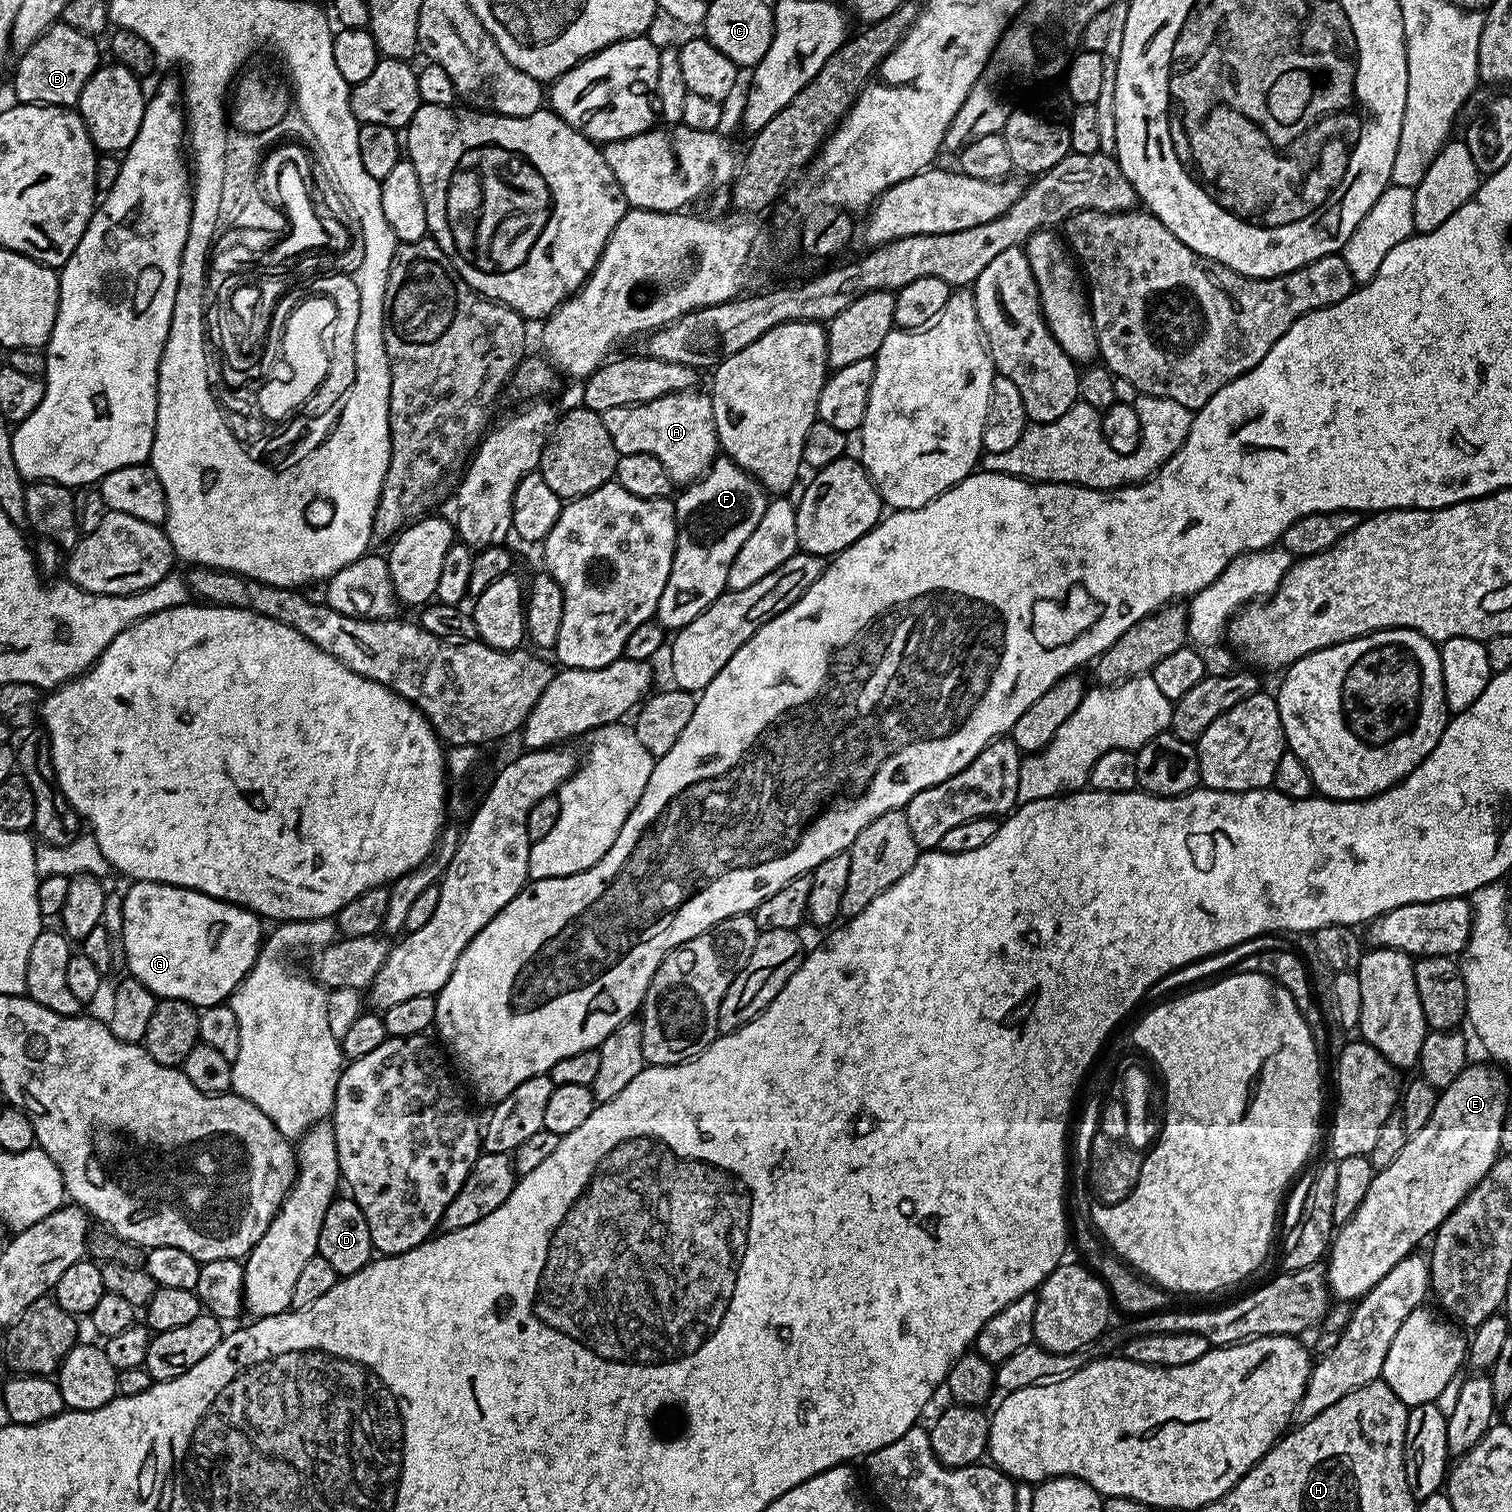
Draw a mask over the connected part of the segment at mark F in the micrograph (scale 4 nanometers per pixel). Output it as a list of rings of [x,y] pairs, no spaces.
[[[717,458],[712,467],[690,485],[683,489],[680,497],[675,497],[676,505],[676,549],[674,562],[670,566],[670,578],[666,578],[666,590],[662,590],[662,598],[658,598],[656,623],[666,630],[679,630],[698,614],[702,614],[728,587],[730,562],[734,562],[734,554],[742,550],[742,542],[750,538],[754,526],[762,522],[762,514],[766,514],[769,493],[760,487],[760,483],[746,470],[742,470],[730,459]]]

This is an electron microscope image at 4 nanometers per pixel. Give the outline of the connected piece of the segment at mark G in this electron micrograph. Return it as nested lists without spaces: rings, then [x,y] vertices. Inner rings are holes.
[[[137,880],[123,893],[122,938],[125,939],[127,975],[133,976],[157,998],[185,1000],[197,1009],[223,1004],[246,978],[262,947],[261,917],[248,908],[216,900],[189,888],[159,884],[157,880]]]

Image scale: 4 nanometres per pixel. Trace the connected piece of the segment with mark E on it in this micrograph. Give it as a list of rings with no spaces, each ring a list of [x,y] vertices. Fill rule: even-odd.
[[[1469,1063],[1450,1086],[1442,1089],[1436,1098],[1434,1114],[1430,1114],[1430,1122],[1426,1122],[1418,1134],[1408,1137],[1406,1146],[1402,1146],[1402,1154],[1398,1154],[1386,1170],[1376,1173],[1362,1206],[1354,1210],[1354,1218],[1339,1225],[1326,1257],[1326,1279],[1335,1299],[1337,1296],[1340,1300],[1359,1301],[1378,1281],[1386,1278],[1386,1274],[1390,1274],[1395,1264],[1413,1255],[1419,1249],[1416,1247],[1441,1227],[1444,1219],[1464,1201],[1466,1194],[1486,1178],[1490,1166],[1494,1166],[1501,1155],[1502,1122],[1510,1106],[1509,1077],[1499,1067],[1488,1064]]]

